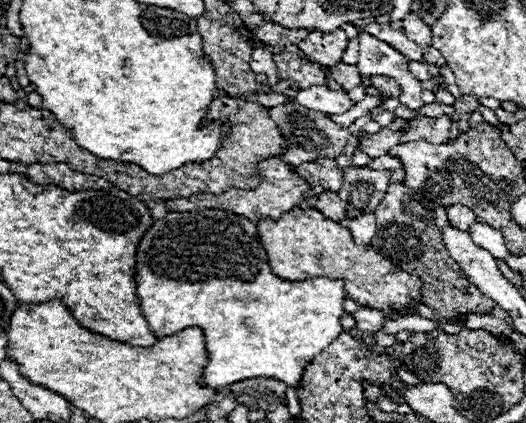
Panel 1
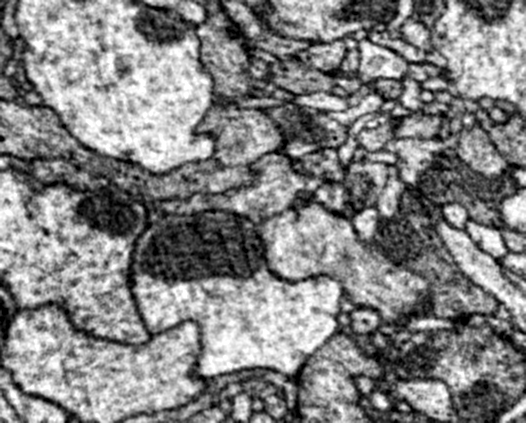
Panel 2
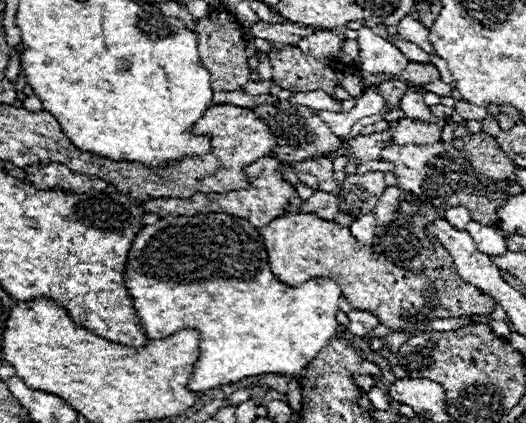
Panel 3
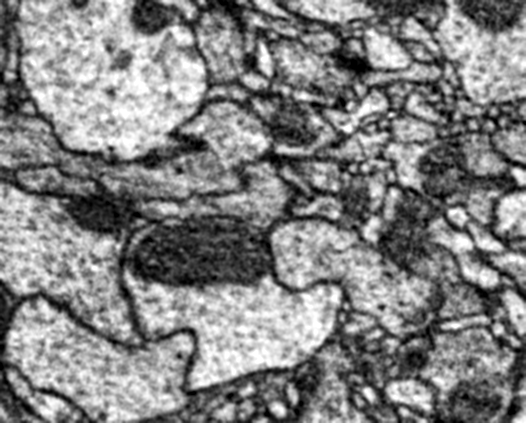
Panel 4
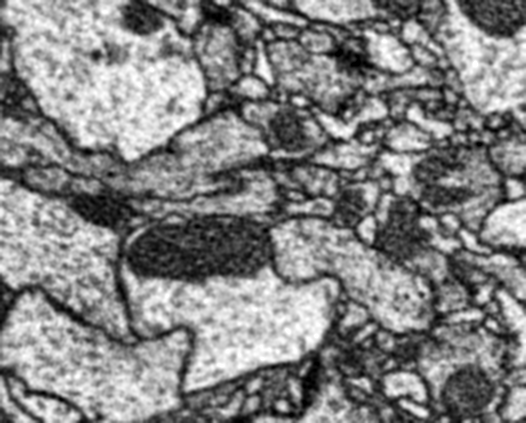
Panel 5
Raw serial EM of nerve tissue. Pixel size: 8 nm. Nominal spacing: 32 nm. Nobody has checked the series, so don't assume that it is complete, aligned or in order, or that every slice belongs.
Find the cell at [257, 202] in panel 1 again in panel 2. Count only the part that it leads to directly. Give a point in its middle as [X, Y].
[277, 187]

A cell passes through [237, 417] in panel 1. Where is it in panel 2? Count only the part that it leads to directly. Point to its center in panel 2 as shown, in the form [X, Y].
[242, 404]

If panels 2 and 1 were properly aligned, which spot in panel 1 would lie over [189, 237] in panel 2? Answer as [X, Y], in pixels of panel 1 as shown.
[192, 237]

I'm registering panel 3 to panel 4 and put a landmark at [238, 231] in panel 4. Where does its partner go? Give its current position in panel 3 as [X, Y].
[237, 229]

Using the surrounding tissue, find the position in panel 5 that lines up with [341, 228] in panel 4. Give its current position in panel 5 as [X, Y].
[337, 225]

